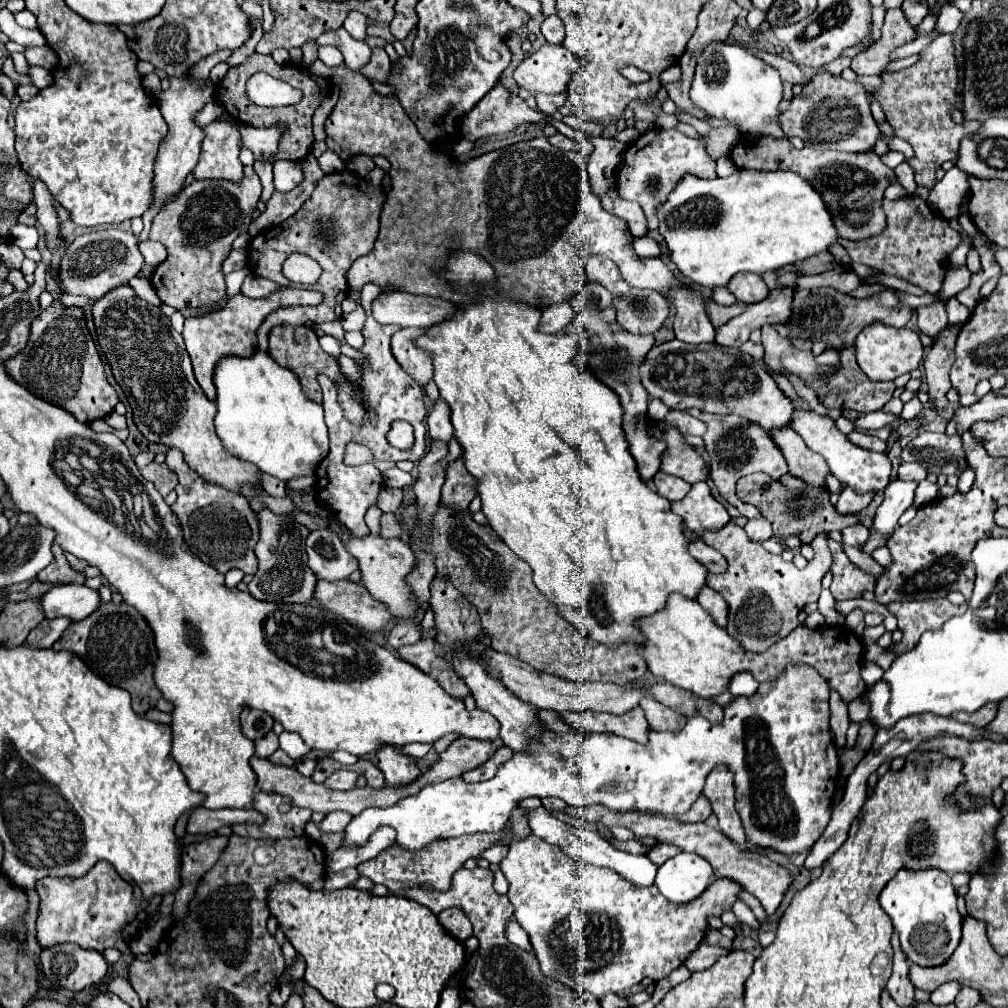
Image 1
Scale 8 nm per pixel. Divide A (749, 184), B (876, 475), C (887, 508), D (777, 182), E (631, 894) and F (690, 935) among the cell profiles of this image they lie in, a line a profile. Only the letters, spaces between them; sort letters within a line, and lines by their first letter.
A D
B
C
E F

